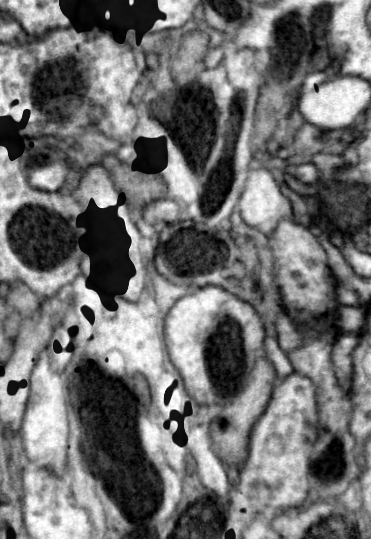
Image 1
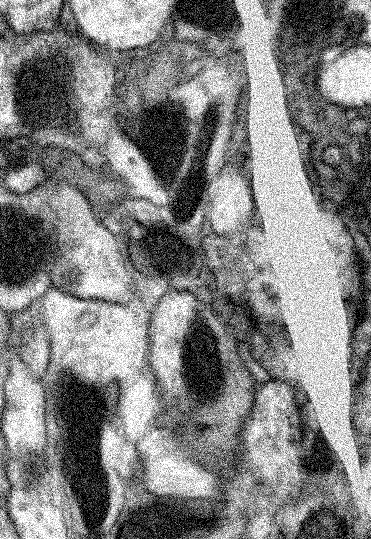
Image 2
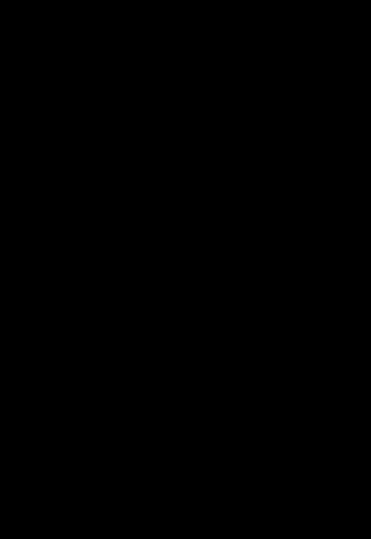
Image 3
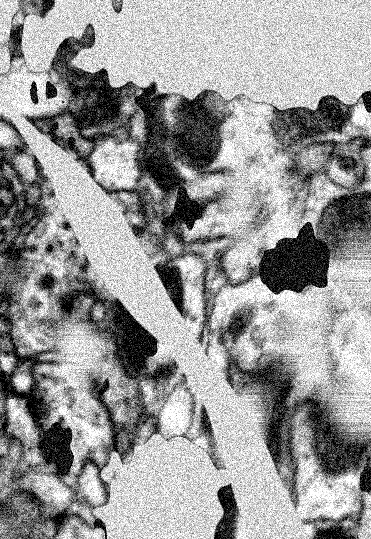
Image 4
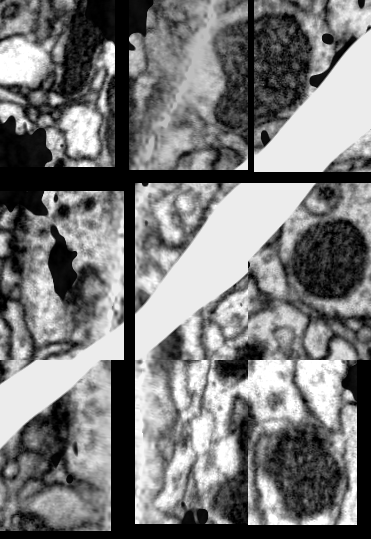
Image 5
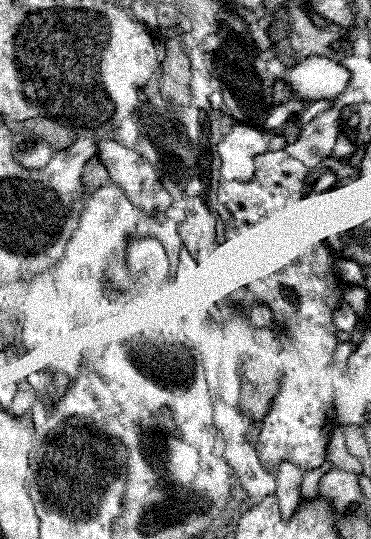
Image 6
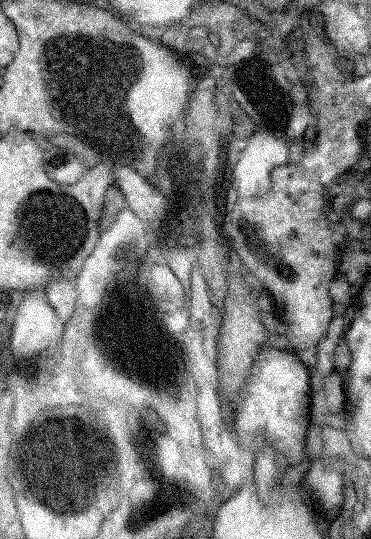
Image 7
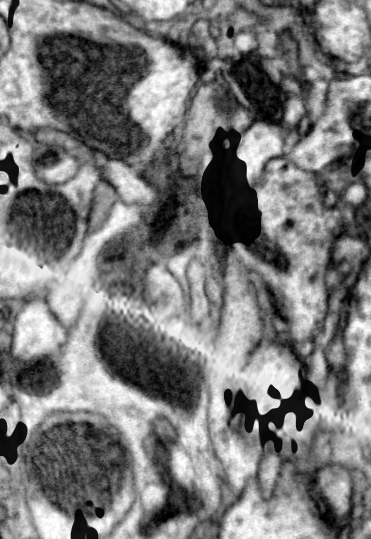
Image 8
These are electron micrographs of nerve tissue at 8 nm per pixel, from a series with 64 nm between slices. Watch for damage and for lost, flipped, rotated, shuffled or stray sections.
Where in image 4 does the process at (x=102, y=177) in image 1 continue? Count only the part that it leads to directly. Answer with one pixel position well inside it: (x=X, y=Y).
(x=270, y=243)

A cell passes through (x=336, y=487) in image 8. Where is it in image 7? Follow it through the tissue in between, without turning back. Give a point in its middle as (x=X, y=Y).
(x=324, y=481)

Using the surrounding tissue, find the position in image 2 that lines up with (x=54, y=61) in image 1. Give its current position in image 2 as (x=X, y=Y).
(x=39, y=63)

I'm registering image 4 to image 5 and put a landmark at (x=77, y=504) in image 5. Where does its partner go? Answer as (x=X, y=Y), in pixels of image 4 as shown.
(x=57, y=482)

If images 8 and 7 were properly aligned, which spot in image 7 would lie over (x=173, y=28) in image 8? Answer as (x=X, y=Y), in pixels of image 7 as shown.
(x=169, y=31)

